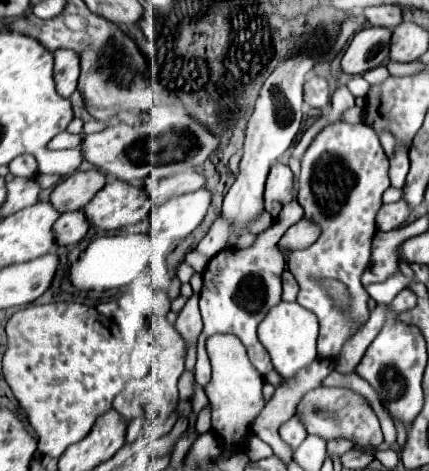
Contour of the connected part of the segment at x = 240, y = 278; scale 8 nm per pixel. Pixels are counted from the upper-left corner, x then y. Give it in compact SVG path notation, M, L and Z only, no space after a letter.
M297 200L287 202L279 216L275 218L277 222L267 228L265 232L257 234L255 242L249 248L237 250L237 248L227 248L213 256L203 272L203 288L201 288L201 298L199 298L199 308L203 316L203 332L199 334L199 346L197 346L197 366L195 366L195 380L205 386L209 382L209 356L205 350L205 342L213 334L233 334L237 336L243 346L247 348L251 364L265 376L267 372L273 370L271 358L263 344L257 338L257 326L265 318L265 314L281 302L281 274L285 270L285 258L277 248L279 238L283 232L299 222L303 218L303 208L299 206Z

